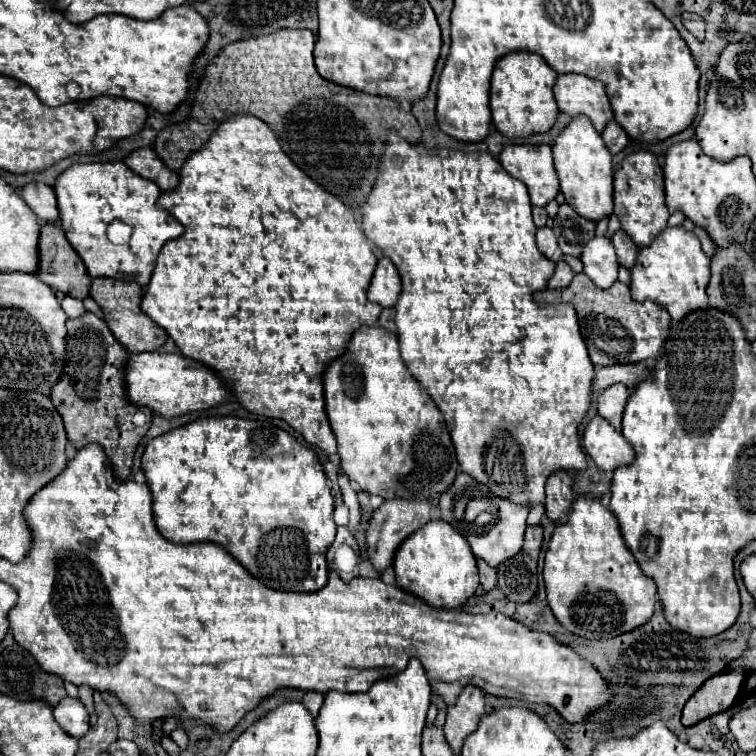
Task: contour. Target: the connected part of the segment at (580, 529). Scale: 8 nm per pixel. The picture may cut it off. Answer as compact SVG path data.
M579 495L569 519L557 525L545 553L543 579L553 615L579 637L609 639L647 623L653 615L657 585L641 573L635 557L625 547L615 513L599 497Z

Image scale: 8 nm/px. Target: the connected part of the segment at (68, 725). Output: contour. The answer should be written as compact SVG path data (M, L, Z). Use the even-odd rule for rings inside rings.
M65 697L59 701L59 705L53 709L55 721L61 725L61 729L77 739L81 739L89 731L89 711L83 705L81 699Z

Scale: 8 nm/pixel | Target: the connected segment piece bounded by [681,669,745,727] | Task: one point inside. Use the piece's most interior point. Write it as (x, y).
(718, 694)

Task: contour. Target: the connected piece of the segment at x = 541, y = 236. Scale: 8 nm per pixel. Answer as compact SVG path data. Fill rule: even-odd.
M539 227L537 229L537 247L551 261L563 259L563 253L561 253L561 249L557 245L557 239L555 239L555 235L553 235L553 231L549 227Z

